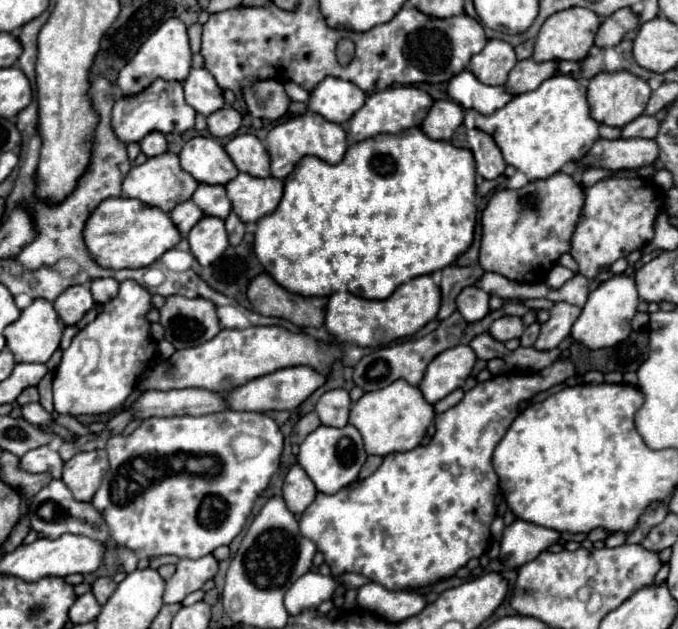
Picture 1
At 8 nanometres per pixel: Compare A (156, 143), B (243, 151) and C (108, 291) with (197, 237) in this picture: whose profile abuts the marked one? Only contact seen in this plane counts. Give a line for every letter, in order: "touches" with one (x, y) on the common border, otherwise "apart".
A: apart
B: apart
C: apart

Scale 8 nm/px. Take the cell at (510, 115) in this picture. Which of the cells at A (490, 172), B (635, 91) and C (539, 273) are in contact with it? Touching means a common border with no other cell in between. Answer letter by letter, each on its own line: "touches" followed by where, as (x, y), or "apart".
A: touches (491, 136)
B: touches (589, 106)
C: touches (547, 176)

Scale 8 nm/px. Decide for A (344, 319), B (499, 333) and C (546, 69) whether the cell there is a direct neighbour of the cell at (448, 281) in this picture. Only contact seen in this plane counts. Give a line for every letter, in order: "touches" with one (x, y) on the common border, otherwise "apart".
A: touches (440, 299)
B: apart
C: apart

